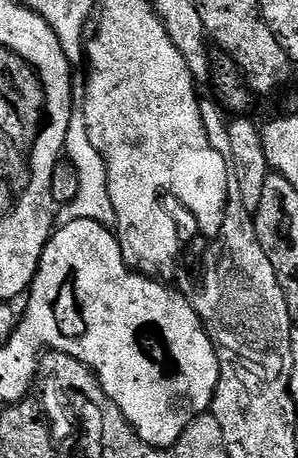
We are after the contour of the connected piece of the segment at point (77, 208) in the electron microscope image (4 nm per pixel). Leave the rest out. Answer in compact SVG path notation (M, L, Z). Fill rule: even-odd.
M75 72L70 78L72 91L74 92L74 110L72 119L68 123L68 135L64 150L65 160L70 161L72 167L79 175L79 194L68 205L59 206L55 210L55 226L62 228L69 223L76 223L80 219L95 221L107 227L117 226L118 216L116 207L112 207L112 195L108 191L108 171L106 160L92 147L88 139L88 127L86 126L86 78L85 72Z

